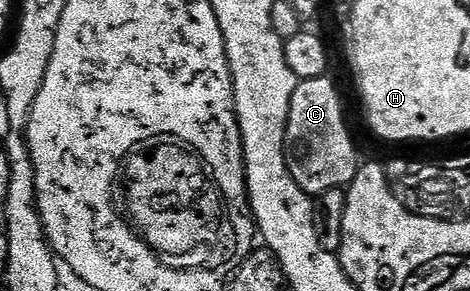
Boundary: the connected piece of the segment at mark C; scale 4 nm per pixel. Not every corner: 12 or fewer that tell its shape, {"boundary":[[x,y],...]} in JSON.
{"boundary":[[329,75],[299,80],[288,170],[311,198],[360,167]]}

